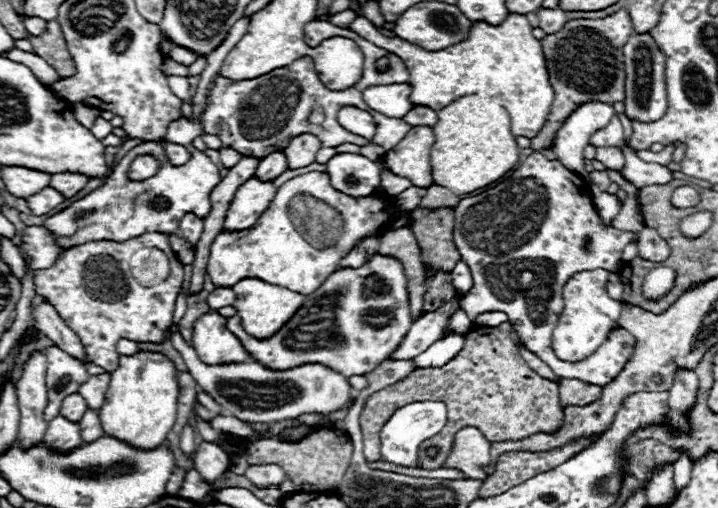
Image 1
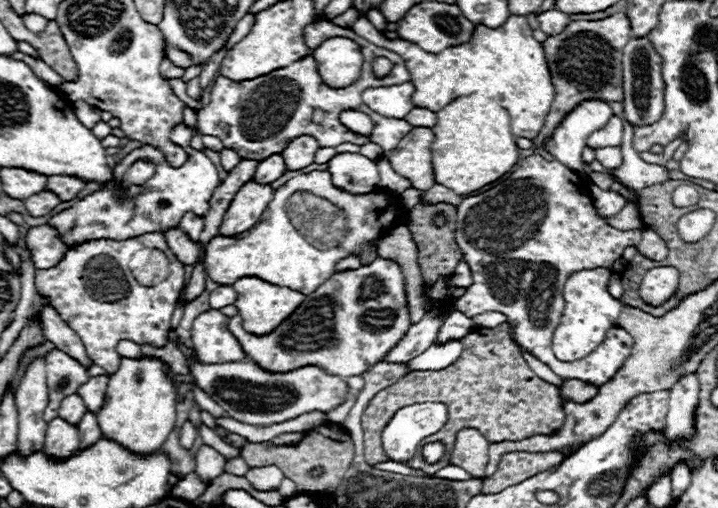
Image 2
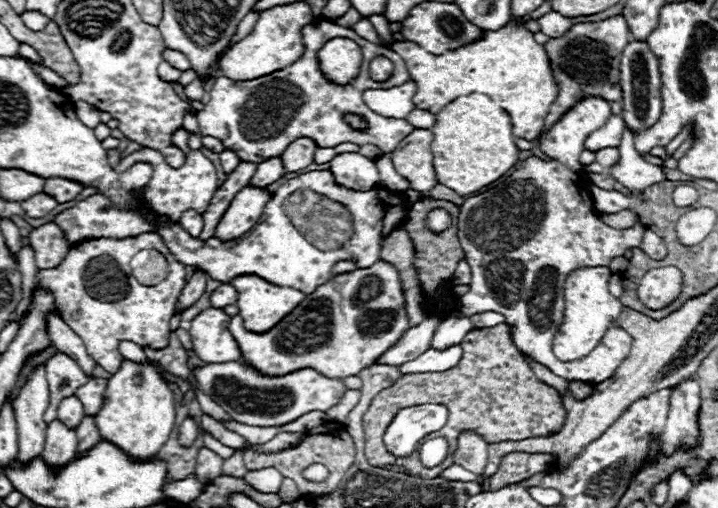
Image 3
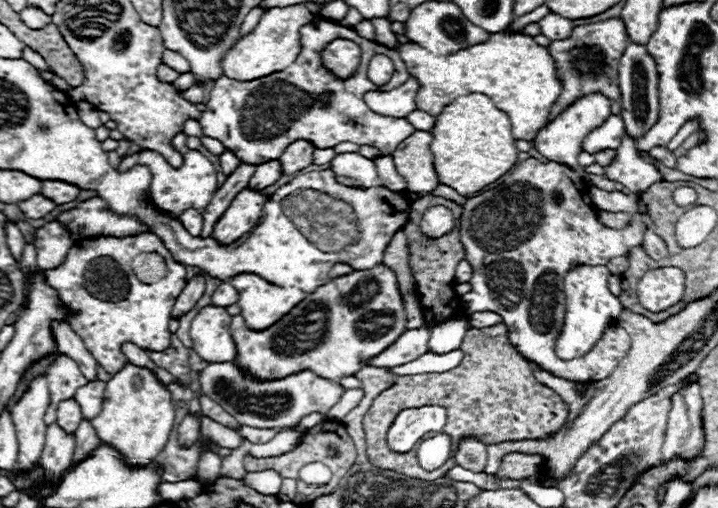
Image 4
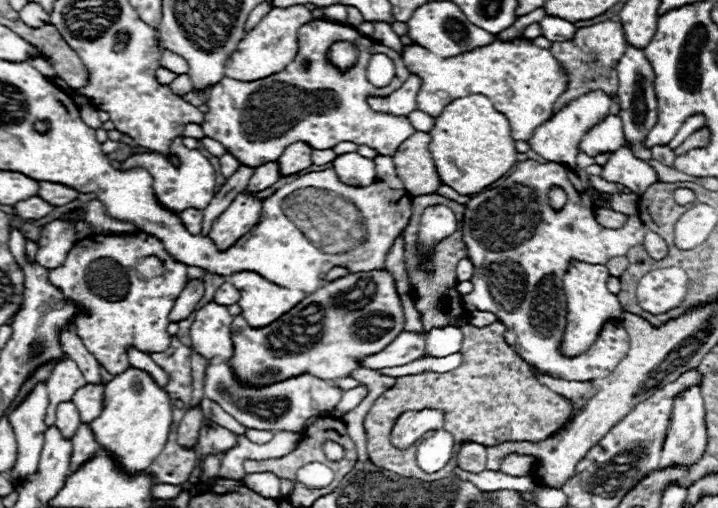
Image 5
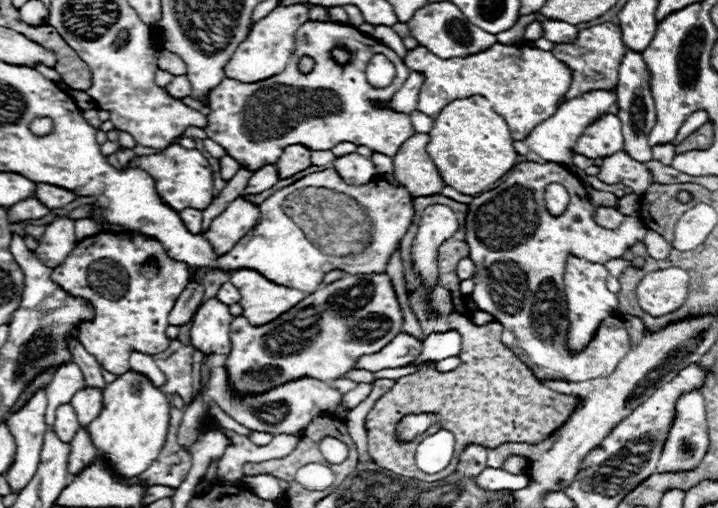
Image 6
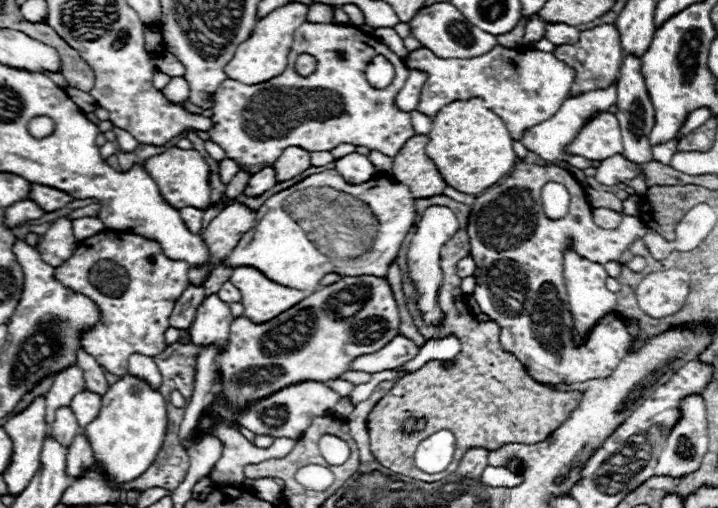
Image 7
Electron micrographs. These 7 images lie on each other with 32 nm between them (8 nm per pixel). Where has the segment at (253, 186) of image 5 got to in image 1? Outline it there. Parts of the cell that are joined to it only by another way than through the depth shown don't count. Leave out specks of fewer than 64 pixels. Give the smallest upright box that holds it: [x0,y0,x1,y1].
[256,150,288,180]

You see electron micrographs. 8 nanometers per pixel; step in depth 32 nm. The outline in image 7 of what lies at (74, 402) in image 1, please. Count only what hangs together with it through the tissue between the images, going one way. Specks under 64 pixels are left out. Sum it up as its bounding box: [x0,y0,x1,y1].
[50,406,80,444]

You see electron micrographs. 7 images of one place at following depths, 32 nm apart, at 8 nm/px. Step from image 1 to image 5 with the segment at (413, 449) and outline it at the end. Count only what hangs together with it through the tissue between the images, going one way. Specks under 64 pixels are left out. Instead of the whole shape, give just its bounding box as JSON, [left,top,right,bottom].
[392,410,444,448]

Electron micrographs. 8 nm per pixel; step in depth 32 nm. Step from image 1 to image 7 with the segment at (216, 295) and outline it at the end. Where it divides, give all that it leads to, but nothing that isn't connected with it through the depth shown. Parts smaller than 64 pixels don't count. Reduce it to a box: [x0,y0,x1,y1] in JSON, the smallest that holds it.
[218,282,240,304]

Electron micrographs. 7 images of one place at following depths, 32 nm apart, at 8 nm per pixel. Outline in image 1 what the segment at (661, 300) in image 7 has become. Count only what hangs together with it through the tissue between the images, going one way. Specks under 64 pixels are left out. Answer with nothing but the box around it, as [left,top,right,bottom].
[642,266,676,300]

